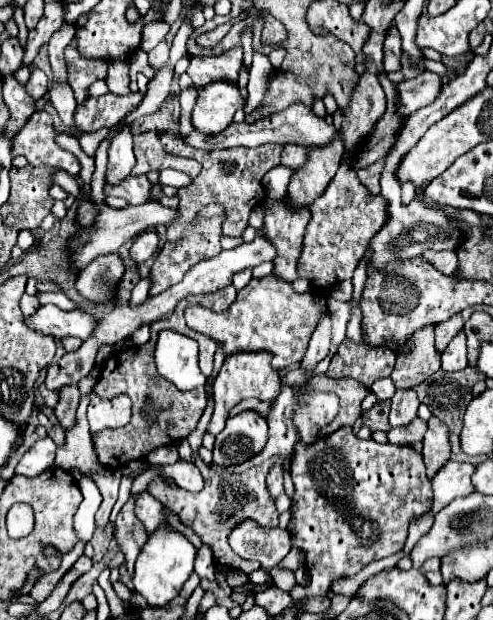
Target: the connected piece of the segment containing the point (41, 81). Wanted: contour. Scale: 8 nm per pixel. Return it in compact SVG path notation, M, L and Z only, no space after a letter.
M38 67L32 69L32 75L28 79L28 83L24 85L26 87L26 93L34 99L40 99L44 97L44 93L48 91L48 77L44 75L44 71L40 71Z

